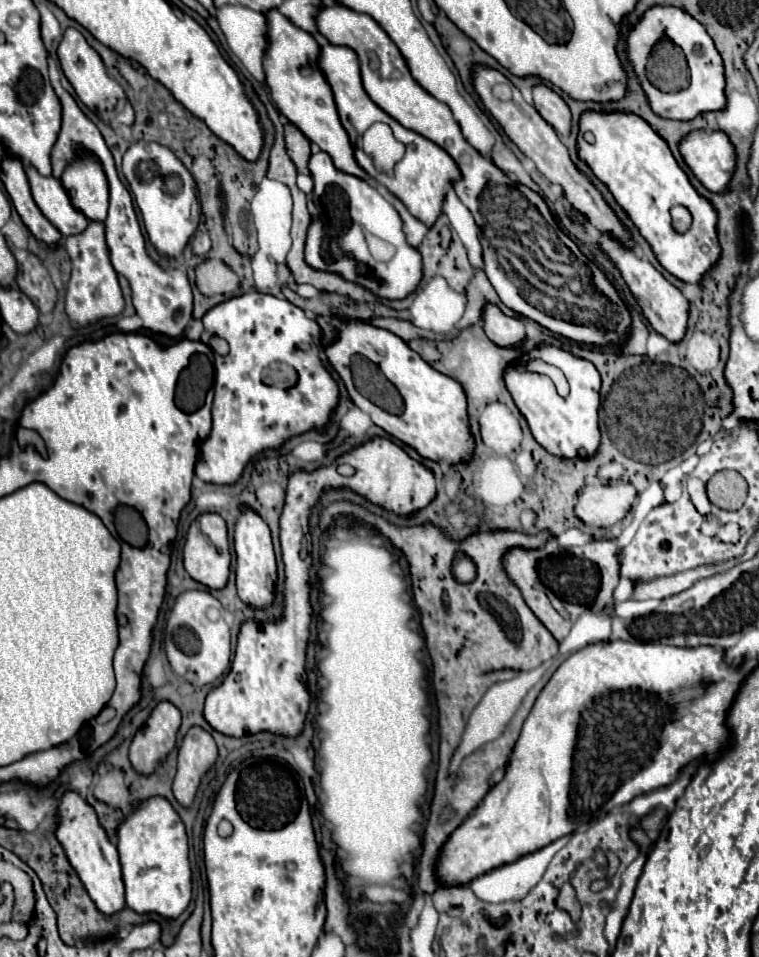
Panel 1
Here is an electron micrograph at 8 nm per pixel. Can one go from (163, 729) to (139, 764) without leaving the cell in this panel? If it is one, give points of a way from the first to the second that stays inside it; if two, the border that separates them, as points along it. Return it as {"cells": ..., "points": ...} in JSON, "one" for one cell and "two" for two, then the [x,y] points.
{"cells":"one","points":[[152,748]]}

